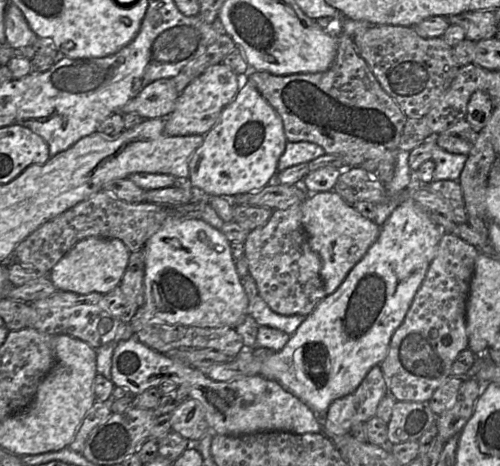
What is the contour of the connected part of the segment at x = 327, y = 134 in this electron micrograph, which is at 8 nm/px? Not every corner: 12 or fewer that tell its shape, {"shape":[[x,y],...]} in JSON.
{"shape":[[353,38],[324,72],[249,70],[281,117],[346,168],[394,176],[408,118]]}

